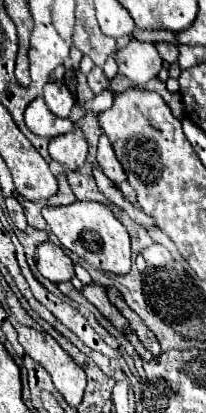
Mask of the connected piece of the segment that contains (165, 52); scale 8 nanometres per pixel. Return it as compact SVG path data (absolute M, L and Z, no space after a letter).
M157 42L155 48L157 48L157 52L163 56L163 60L167 60L169 64L173 64L173 62L177 60L177 52L179 52L179 50L177 50L173 44L165 44L165 42L159 44L159 42Z

